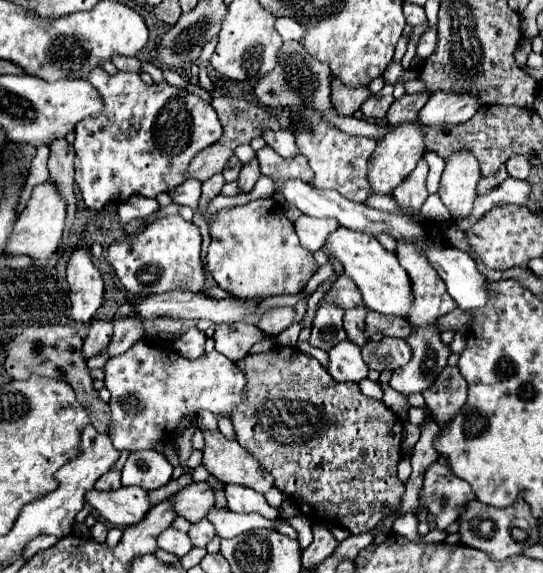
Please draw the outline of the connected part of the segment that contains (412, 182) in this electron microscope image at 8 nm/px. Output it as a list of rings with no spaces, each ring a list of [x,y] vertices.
[[[420,160],[420,164],[412,170],[412,174],[408,174],[396,186],[396,192],[392,192],[392,196],[396,198],[396,202],[402,208],[408,208],[408,210],[414,210],[414,212],[420,210],[420,206],[428,198],[426,184],[424,184],[426,182],[426,174],[428,174],[428,164],[424,160]]]

